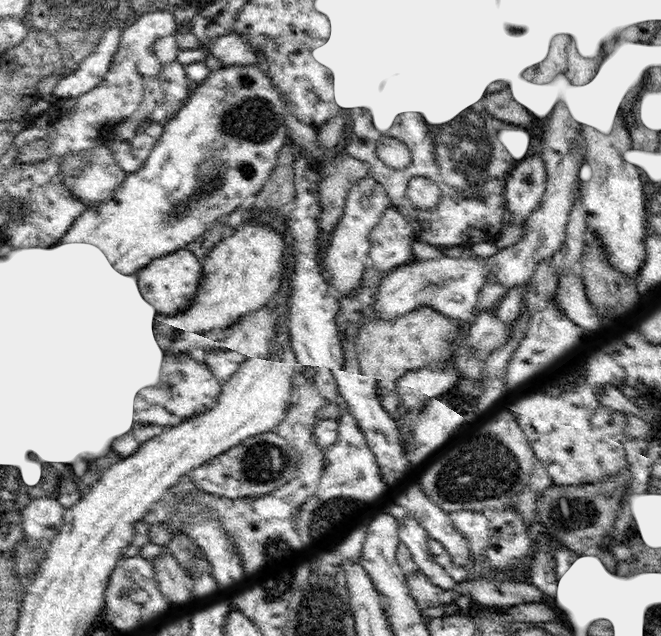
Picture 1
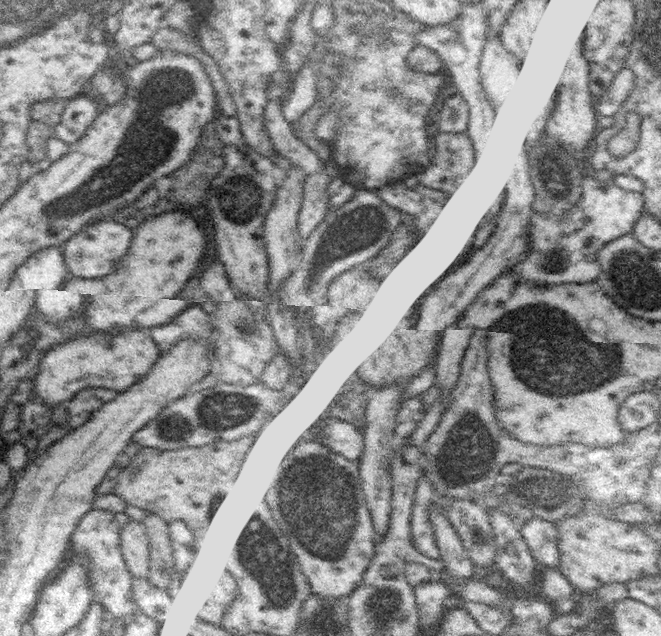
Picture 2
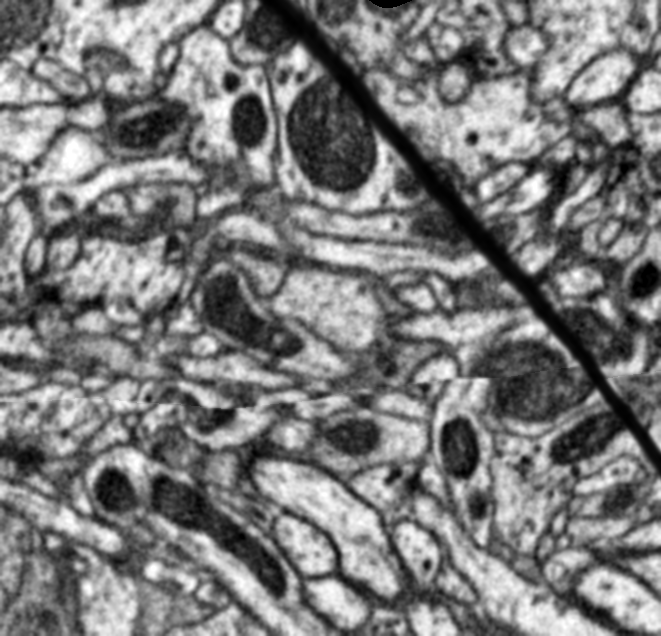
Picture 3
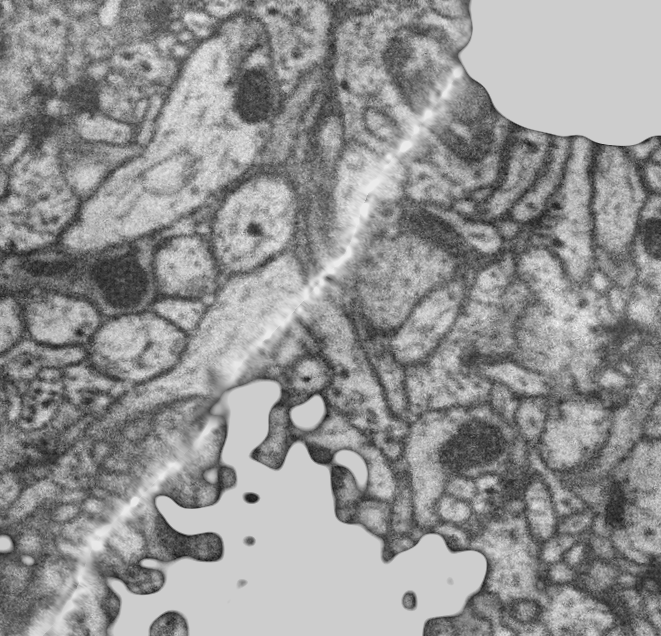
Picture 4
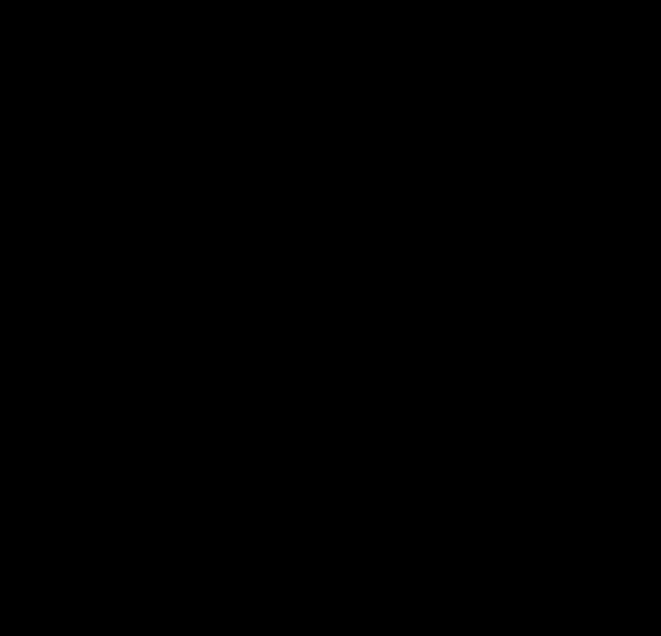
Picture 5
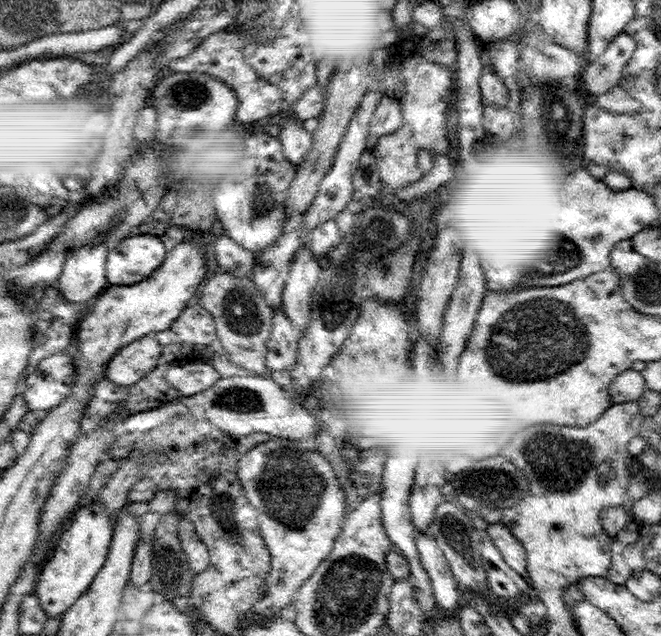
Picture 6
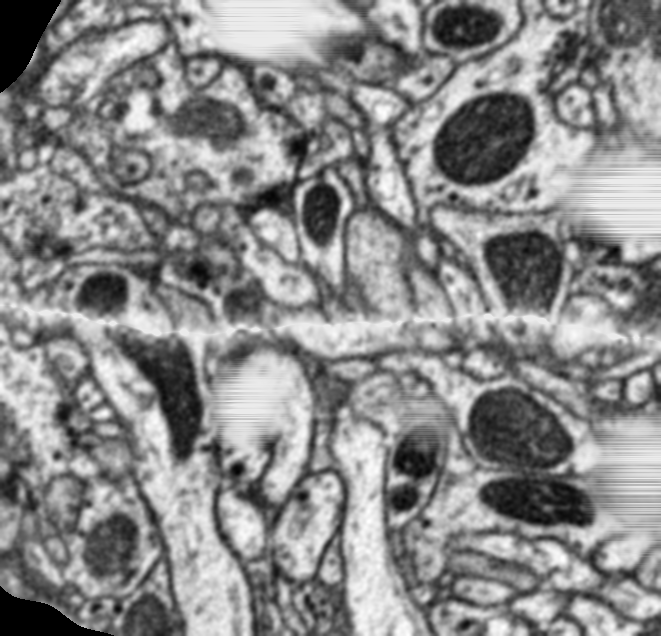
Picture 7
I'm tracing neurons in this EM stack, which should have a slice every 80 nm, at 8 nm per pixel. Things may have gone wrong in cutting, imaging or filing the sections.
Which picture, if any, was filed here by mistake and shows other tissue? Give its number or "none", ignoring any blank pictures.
none

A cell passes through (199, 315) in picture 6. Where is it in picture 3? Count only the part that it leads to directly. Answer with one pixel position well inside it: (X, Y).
(384, 487)

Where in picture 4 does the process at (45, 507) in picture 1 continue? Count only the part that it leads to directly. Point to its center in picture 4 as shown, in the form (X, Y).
(4, 490)

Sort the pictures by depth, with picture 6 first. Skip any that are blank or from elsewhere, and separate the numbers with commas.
6, 3, 2, 7, 1, 4

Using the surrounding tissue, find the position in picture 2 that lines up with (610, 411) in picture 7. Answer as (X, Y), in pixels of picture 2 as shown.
(394, 574)

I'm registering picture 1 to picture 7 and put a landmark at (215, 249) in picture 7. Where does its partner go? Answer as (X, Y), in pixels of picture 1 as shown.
(341, 190)

